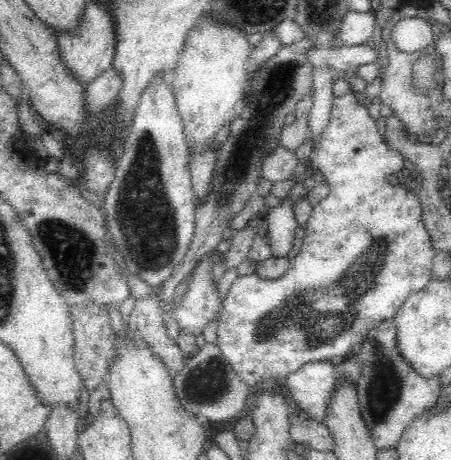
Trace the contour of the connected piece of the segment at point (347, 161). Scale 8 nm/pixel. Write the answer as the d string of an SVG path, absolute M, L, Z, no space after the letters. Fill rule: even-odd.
M348 90L341 97L333 98L330 123L325 127L317 148L311 153L311 163L314 168L320 169L326 182L330 186L329 194L313 207L310 219L303 227L305 237L303 244L297 255L290 260L290 269L278 277L278 279L262 279L258 274L238 276L230 286L228 293L223 299L223 308L217 321L217 346L220 348L228 363L232 365L238 377L252 389L252 393L262 388L272 386L284 387L284 379L288 374L296 373L305 363L321 362L324 360L341 360L351 356L368 332L378 322L392 318L399 307L408 299L412 292L424 290L433 278L433 259L435 256L432 249L430 236L424 227L423 212L419 204L419 197L415 191L410 190L404 184L391 185L386 182L386 178L400 169L404 162L404 157L400 156L396 150L382 141L376 127L376 116L369 112L368 106L363 102L360 93Z

